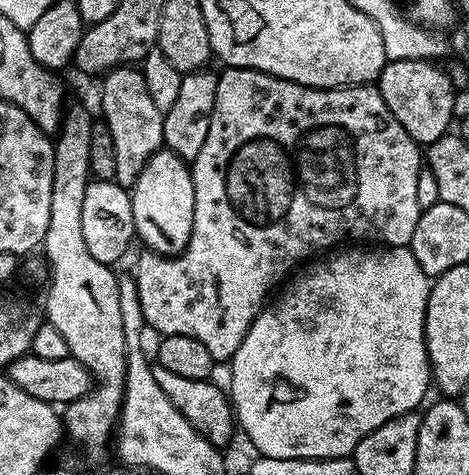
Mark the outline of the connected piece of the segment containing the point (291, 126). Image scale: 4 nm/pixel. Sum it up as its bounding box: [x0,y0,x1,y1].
[136,67,422,362]

